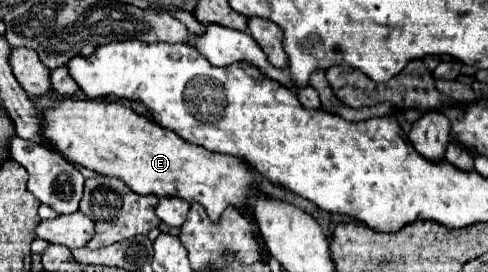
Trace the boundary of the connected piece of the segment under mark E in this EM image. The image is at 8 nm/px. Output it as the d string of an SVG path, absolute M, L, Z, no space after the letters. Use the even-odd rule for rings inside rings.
M61 99L55 109L43 111L41 119L43 119L45 139L49 143L53 143L55 149L61 151L61 155L67 161L79 163L101 175L117 177L117 179L125 181L125 185L131 187L137 195L155 195L159 199L179 197L179 199L185 199L187 203L199 203L199 205L203 205L203 209L207 211L207 215L213 223L219 223L219 219L227 207L233 207L237 211L245 209L251 191L257 189L257 185L259 185L245 159L213 153L199 145L189 145L177 133L159 127L149 117L137 115L135 111L123 107L121 103Z

